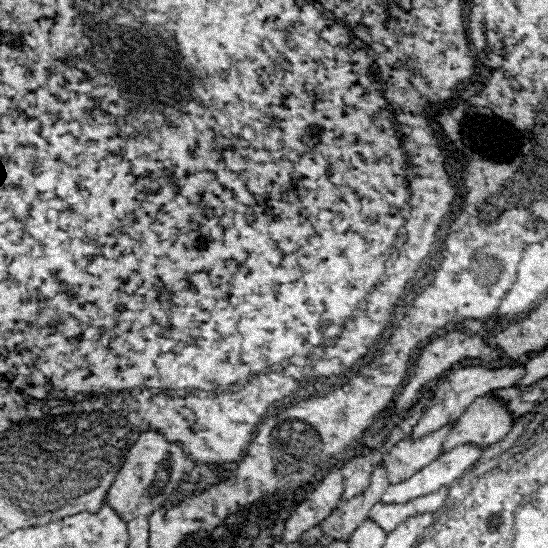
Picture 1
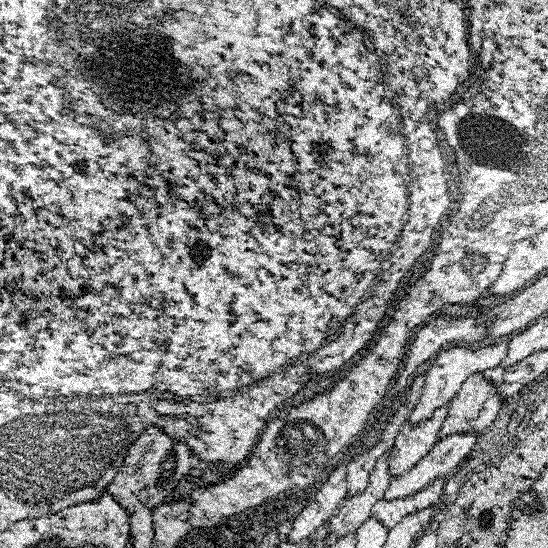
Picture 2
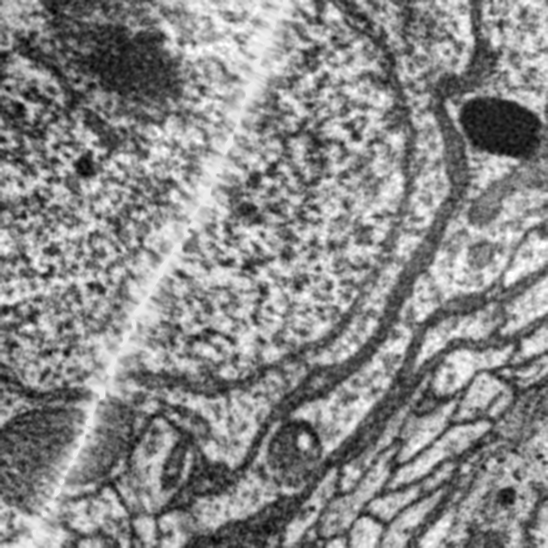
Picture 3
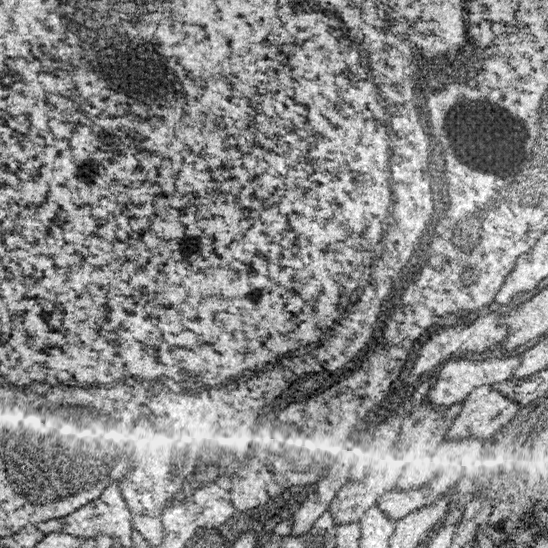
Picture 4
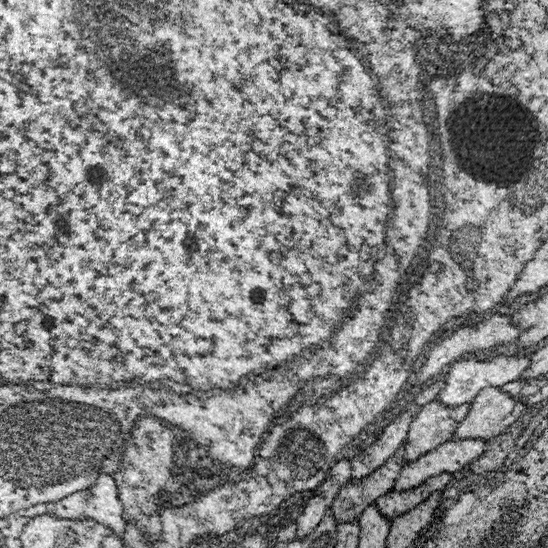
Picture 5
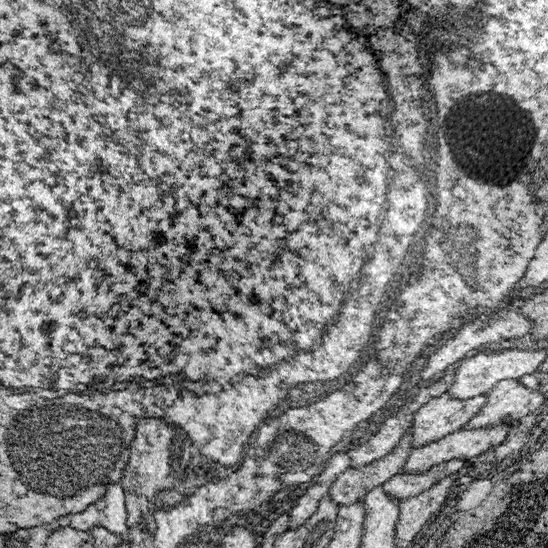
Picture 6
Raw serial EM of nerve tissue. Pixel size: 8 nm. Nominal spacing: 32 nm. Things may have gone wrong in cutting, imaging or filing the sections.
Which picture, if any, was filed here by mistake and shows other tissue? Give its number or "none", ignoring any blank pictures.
none

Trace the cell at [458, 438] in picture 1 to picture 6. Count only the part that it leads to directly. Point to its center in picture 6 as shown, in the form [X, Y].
[509, 401]

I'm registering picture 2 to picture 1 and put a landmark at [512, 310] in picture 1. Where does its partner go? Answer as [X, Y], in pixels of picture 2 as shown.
[494, 296]

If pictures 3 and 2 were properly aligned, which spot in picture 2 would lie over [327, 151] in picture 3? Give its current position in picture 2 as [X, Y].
[333, 161]

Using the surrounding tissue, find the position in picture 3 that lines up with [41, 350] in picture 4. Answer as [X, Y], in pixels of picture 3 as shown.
[48, 355]

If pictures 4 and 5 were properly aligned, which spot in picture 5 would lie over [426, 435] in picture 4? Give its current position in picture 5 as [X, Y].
[430, 438]

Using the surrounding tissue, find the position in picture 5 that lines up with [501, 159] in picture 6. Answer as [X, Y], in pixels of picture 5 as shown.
[506, 160]

